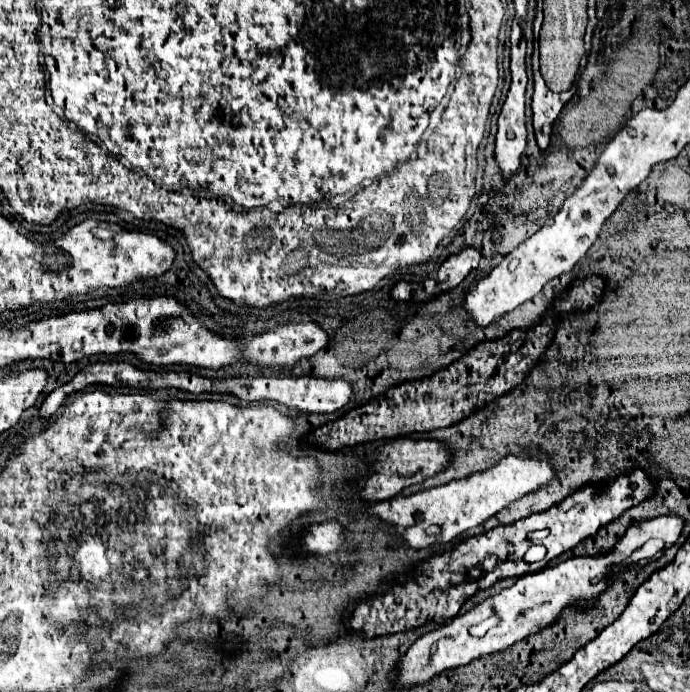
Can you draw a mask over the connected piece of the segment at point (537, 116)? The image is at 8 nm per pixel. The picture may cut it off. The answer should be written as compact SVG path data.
M549 89L533 93L533 127L535 127L537 145L539 145L541 151L545 151L549 147L553 123L557 121L561 109L573 97L573 93L575 91L553 93Z

